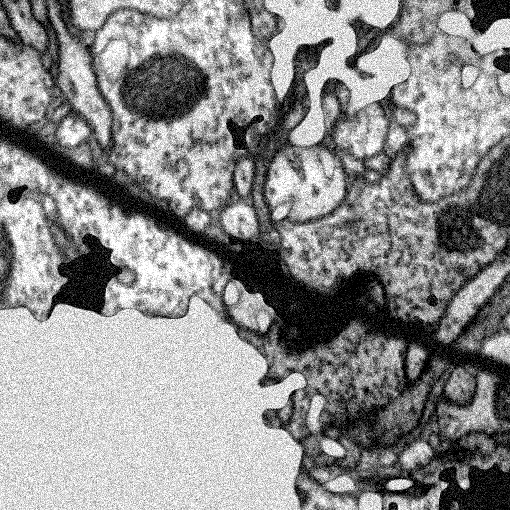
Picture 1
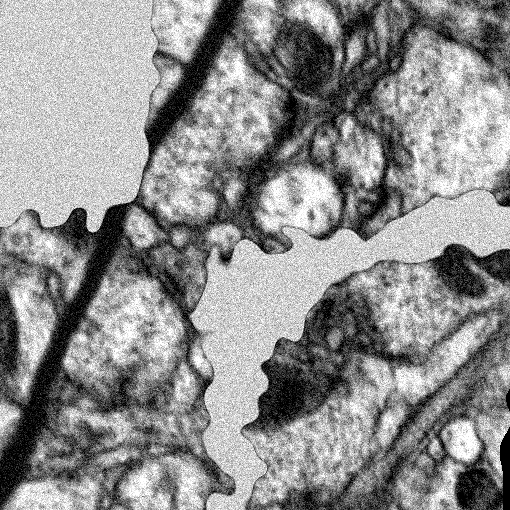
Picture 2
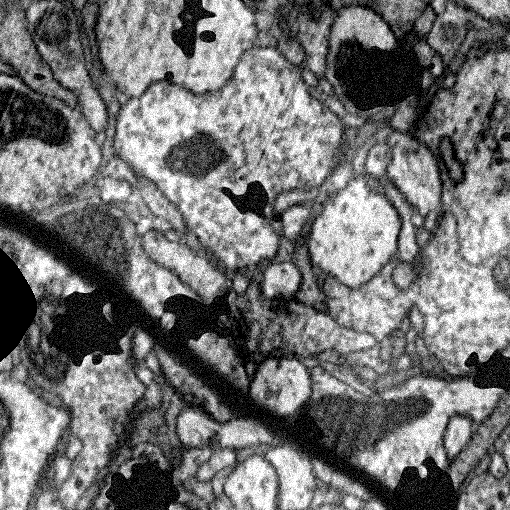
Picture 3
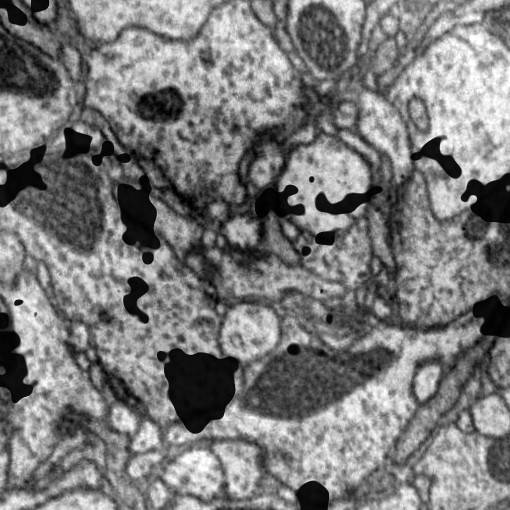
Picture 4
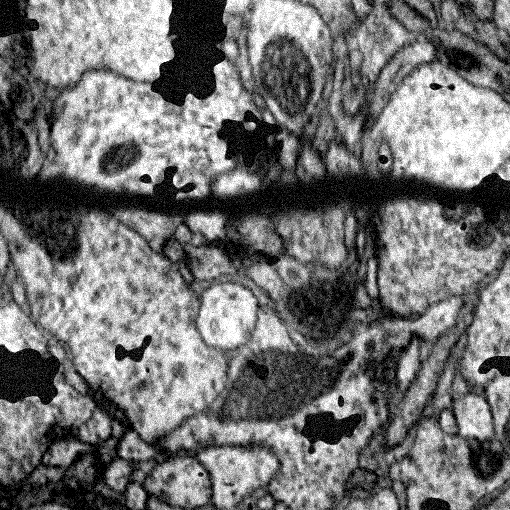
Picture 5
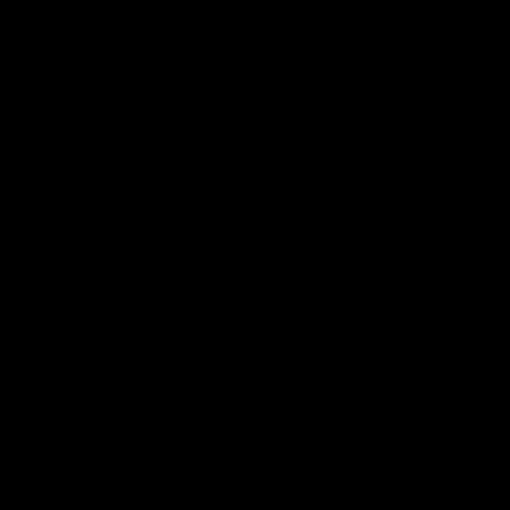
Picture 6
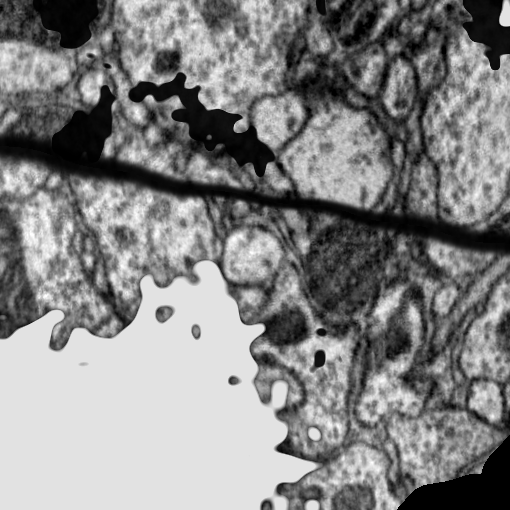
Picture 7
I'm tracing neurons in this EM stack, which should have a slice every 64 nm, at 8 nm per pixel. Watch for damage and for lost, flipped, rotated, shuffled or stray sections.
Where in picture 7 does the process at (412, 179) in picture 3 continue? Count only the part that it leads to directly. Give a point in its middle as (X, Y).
(400, 86)

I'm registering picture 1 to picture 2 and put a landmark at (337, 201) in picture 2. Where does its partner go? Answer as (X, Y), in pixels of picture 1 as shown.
(339, 173)

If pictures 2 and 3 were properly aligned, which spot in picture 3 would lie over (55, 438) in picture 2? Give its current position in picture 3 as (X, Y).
(168, 451)

